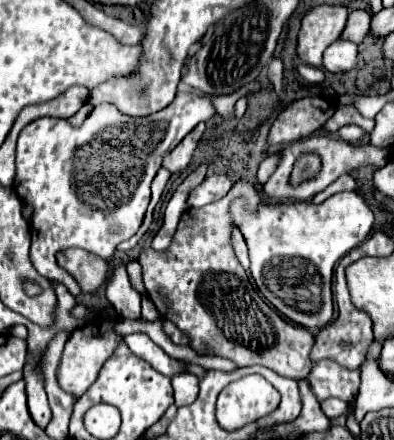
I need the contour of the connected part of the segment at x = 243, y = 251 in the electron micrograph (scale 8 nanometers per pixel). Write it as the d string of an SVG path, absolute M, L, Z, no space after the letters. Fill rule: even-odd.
M235 229L235 231L233 231L233 247L235 247L235 253L237 253L239 263L241 263L245 269L249 269L247 243L245 243L245 239L243 239L243 235L241 235L241 231L239 231L239 229Z

